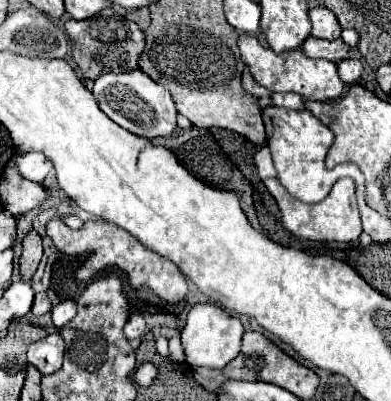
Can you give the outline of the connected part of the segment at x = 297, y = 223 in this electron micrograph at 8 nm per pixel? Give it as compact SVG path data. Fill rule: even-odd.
M349 177L339 179L331 187L329 195L321 203L315 203L315 205L307 205L307 203L301 203L299 199L291 197L287 193L287 189L277 179L265 179L263 183L279 205L281 225L287 231L291 231L295 237L311 239L311 241L341 241L341 243L349 243L349 241L359 239L363 229L361 229L359 209L357 209L357 203L355 203L355 183L353 183L353 179L349 179Z

